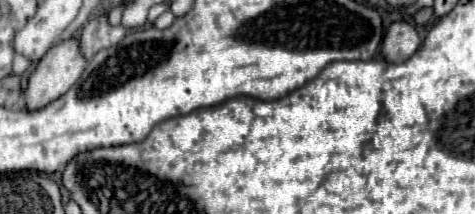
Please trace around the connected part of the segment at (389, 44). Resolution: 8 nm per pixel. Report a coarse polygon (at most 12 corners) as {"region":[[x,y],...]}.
{"region":[[393,23],[381,53],[389,63],[407,61],[421,39],[411,23]]}

